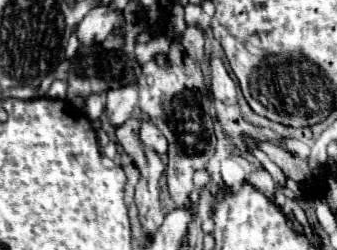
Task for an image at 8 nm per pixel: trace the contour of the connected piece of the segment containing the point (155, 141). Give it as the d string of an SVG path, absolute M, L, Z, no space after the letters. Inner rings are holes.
M145 121L145 123L141 125L141 129L139 129L139 135L141 135L141 141L143 141L147 147L155 149L159 155L165 155L165 153L167 153L167 139L165 139L163 133L159 131L159 127L155 127L155 123Z

